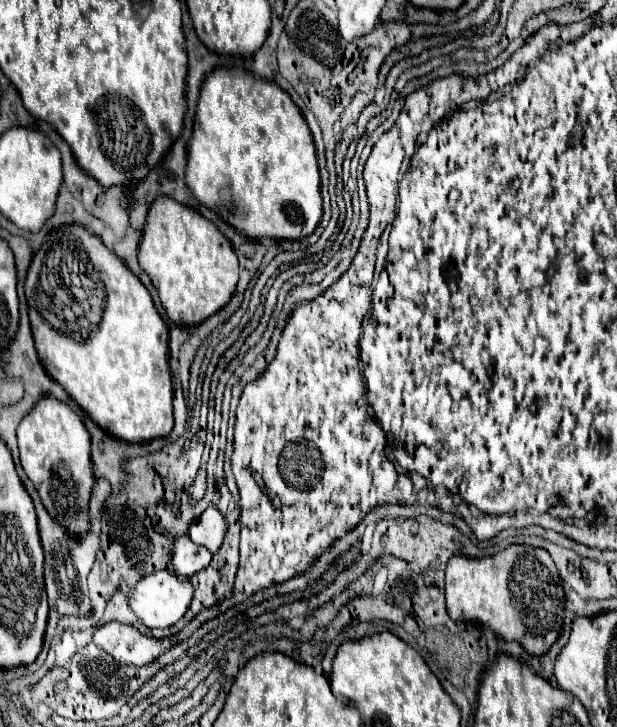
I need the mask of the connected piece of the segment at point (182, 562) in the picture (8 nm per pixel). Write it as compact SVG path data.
M180 536L174 540L172 564L176 568L176 574L190 578L198 570L204 570L210 564L210 558L212 554L202 546L196 546L188 536Z

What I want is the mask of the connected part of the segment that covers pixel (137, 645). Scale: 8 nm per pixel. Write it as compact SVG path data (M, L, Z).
M106 622L96 628L94 642L100 644L114 660L122 664L146 666L160 658L168 648L182 642L180 636L170 638L150 638L138 632L134 626L122 622Z

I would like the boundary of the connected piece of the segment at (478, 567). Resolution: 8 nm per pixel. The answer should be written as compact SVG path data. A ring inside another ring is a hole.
M512 544L506 550L488 556L488 558L466 558L466 556L452 556L446 566L446 610L454 622L478 622L482 626L488 626L494 634L508 642L518 642L528 650L530 654L542 656L546 654L552 644L558 640L564 624L564 590L562 580L558 576L558 568L550 554L544 548L536 548L536 576L530 576L534 572L524 572L524 576L518 586L510 586L512 570L520 558L520 554L532 552L532 548L522 544Z

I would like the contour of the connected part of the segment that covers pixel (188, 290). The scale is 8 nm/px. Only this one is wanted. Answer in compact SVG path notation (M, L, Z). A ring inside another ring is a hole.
M168 196L156 198L150 206L138 262L152 278L162 306L176 326L192 328L216 314L228 304L238 282L238 258L228 238L194 208Z

